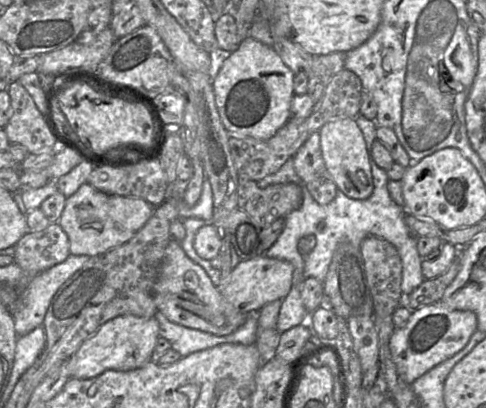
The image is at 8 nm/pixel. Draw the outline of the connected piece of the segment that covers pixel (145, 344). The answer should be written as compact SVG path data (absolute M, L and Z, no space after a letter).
M120 315L105 322L66 361L69 377L89 379L106 370L131 370L153 360L153 351L159 337L159 324L155 317Z

